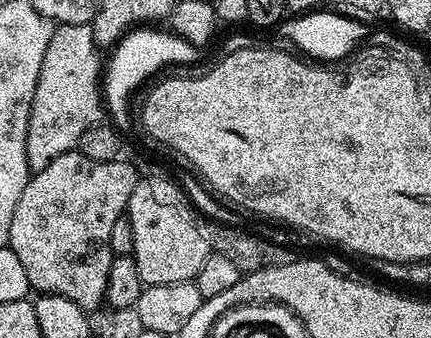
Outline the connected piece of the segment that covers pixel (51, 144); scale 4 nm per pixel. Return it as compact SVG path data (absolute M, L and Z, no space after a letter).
M58 25L53 30L40 63L38 81L28 100L30 126L24 129L26 155L35 170L43 169L52 159L77 150L84 131L104 117L103 90L100 88L99 48L94 44L90 25Z

